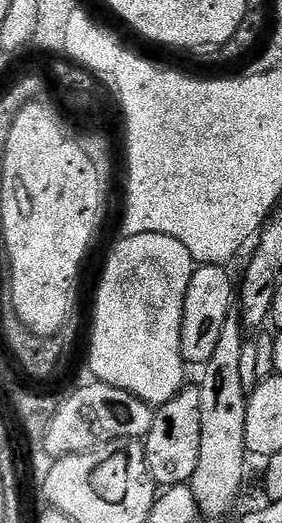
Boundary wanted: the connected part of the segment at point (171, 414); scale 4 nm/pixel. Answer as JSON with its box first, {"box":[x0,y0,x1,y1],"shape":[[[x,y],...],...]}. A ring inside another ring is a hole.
{"box":[143,385,202,488],"shape":[[[185,385],[167,404],[156,410],[154,424],[150,424],[150,432],[147,438],[143,439],[143,444],[146,464],[157,487],[167,488],[191,483],[194,472],[198,472],[198,456],[202,449],[202,396],[195,385]]]}

